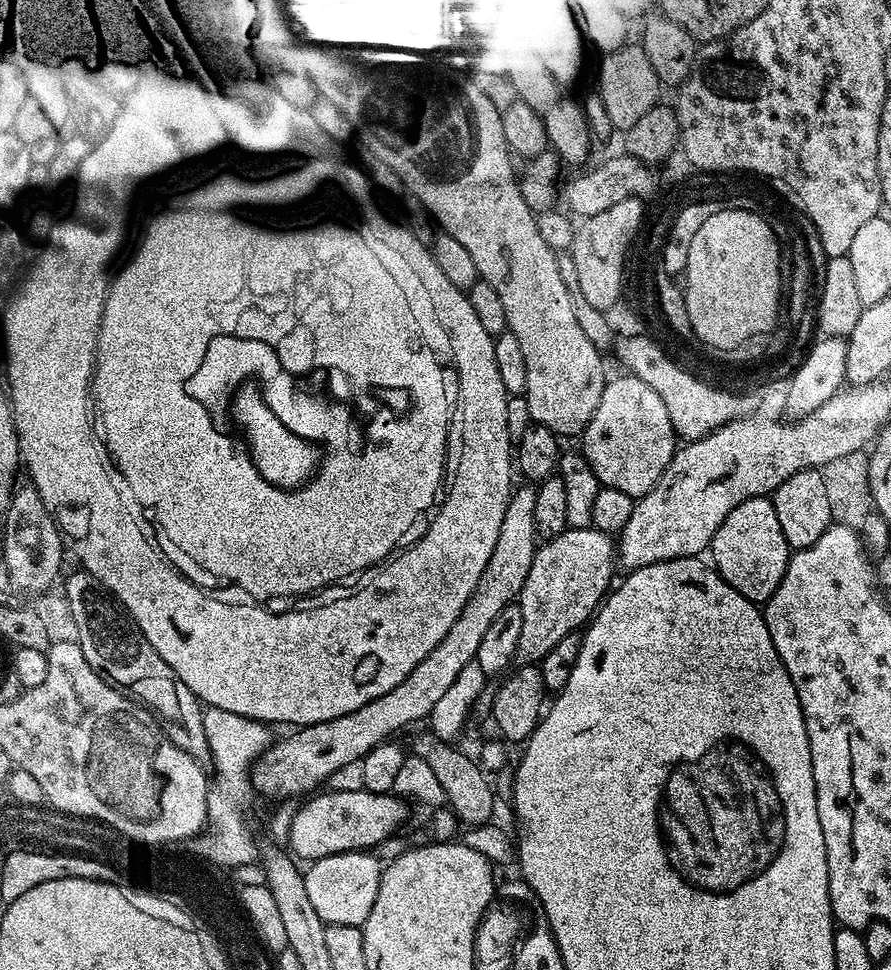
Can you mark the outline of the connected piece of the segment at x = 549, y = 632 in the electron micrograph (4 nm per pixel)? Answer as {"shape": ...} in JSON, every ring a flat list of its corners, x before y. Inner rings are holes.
{"shape":[[568,528,558,538,543,541,518,597,522,610,520,656,528,662,543,662,558,642,579,633,609,595,616,568,617,541,596,528]]}

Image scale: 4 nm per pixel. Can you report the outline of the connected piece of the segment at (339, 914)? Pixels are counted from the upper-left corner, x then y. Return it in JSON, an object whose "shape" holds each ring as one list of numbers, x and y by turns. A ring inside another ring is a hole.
{"shape":[[368,850,327,856,321,860,311,861,303,869,306,894,314,905,314,910,318,910,318,918,322,918,325,925,341,924,355,928,360,928,366,922,366,918,370,918,370,910,374,910,374,898,378,898,378,886,382,882,383,873,381,857]]}

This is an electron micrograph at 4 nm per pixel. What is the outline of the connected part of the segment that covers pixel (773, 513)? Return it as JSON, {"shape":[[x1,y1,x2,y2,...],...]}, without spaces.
{"shape":[[756,496,739,504,726,522,722,522,710,549,711,563,724,581,758,606,778,590,788,569,789,555,786,534,782,534,782,522,778,522,778,510,768,496]]}

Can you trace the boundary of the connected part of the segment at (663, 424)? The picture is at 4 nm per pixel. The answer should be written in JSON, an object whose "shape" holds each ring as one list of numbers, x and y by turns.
{"shape":[[631,374,620,375,624,376,616,376,613,380,611,377,605,383,598,410,594,410,594,418,590,418,583,430,582,451,603,487,622,490,622,494,639,498,645,496,667,472,672,455,678,447,678,437,670,422,670,414,666,414,666,405,662,403,662,398,658,398,658,394,654,394,654,390,646,386,642,378]]}

